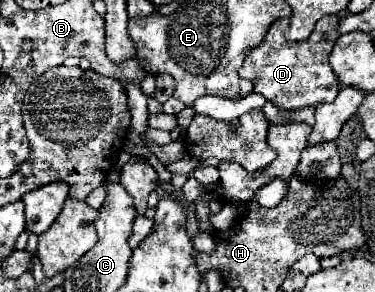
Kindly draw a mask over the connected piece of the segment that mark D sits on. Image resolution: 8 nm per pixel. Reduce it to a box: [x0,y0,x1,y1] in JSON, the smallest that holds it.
[239,16,339,110]

